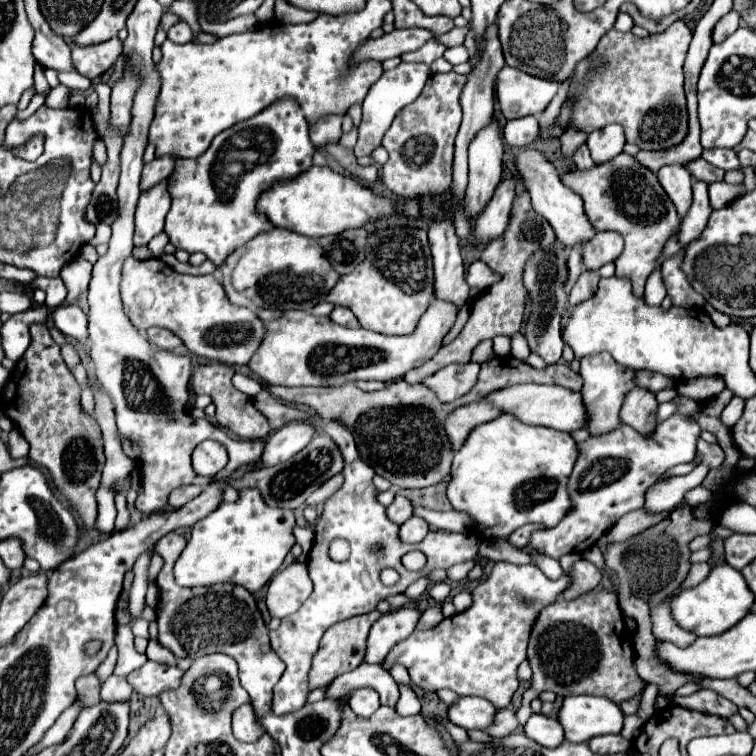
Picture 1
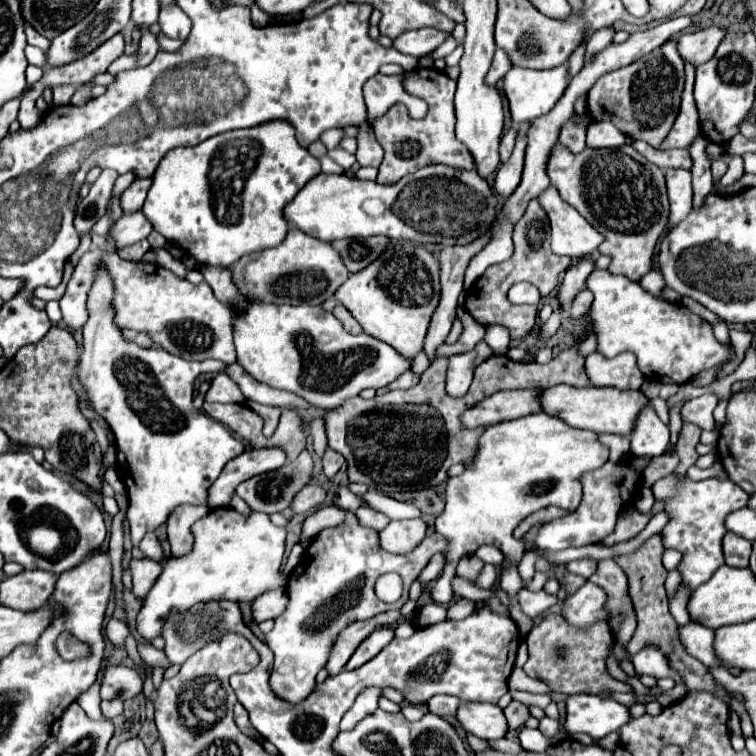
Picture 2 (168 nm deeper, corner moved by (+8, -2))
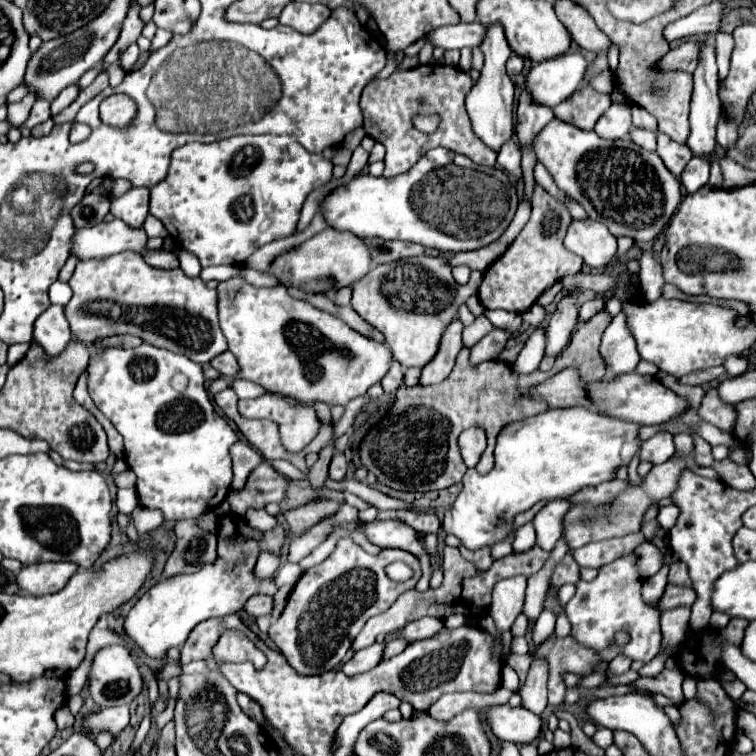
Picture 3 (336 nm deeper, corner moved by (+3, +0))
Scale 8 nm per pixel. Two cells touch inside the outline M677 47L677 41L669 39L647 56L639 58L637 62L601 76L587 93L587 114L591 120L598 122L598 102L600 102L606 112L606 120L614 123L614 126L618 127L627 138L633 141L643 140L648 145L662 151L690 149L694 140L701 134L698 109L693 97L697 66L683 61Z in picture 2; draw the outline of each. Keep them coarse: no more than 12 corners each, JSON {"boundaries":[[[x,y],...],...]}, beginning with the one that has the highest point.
{"boundaries":[[[667,40],[587,93],[631,140],[657,148],[678,117],[685,61]],[[685,61],[681,106],[659,150],[690,149],[701,134],[693,97],[695,68]]]}

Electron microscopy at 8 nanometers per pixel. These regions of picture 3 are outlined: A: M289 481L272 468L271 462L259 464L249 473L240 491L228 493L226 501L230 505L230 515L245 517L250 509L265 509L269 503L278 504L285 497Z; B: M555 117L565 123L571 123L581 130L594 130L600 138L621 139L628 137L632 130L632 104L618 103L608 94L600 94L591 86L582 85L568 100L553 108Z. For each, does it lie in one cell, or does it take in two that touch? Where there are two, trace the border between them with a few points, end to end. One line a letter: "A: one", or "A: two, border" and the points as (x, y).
A: one
B: two, border (613, 100), (596, 120), (594, 129)

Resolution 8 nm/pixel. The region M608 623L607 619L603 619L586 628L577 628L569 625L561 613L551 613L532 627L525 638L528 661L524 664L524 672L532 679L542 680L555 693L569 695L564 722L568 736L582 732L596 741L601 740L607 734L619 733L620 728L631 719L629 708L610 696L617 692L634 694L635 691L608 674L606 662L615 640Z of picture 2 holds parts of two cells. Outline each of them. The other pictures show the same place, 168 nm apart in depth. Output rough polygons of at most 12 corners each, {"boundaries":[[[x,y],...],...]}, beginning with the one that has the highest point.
{"boundaries":[[[548,614],[525,638],[524,672],[555,693],[634,694],[608,674],[607,619]],[[569,695],[567,735],[619,733],[629,708],[612,697]]]}

